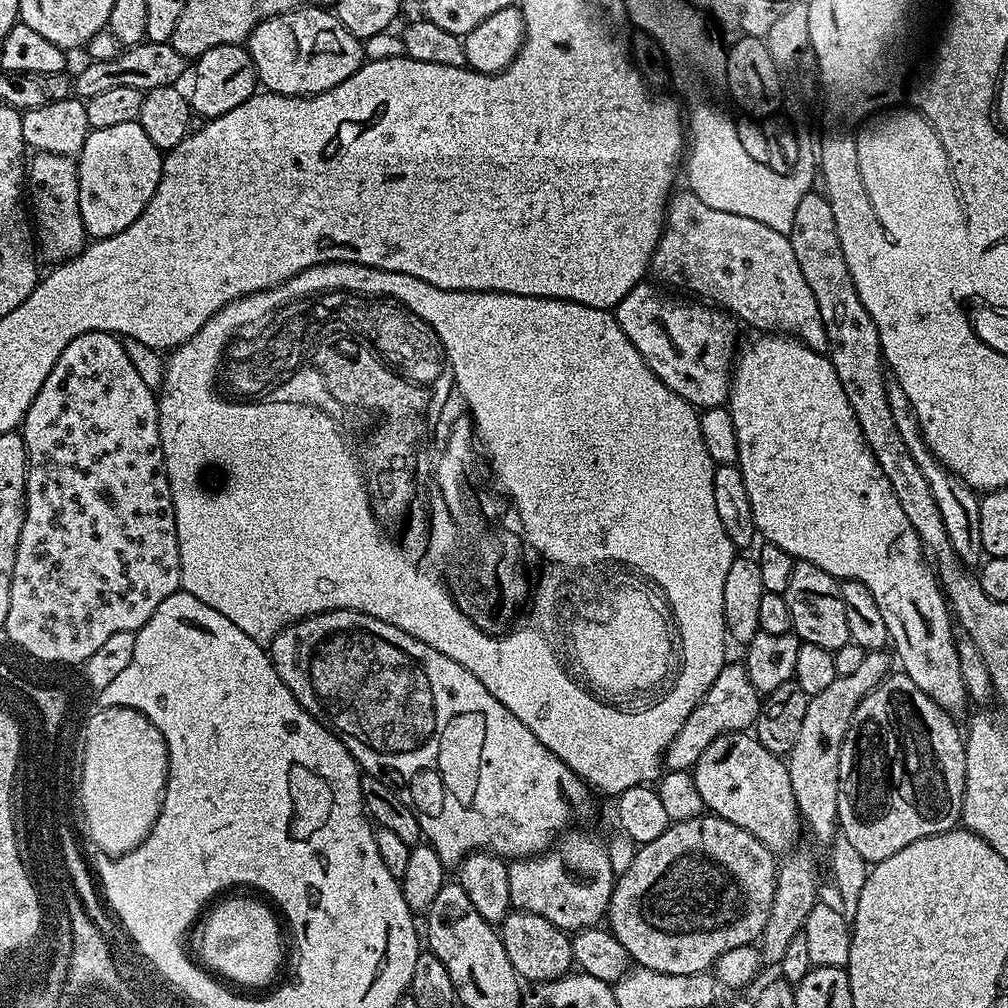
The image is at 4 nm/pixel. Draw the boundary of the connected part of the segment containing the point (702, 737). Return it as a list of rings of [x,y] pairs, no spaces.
[[[732,662],[725,663],[724,668],[714,678],[710,690],[694,706],[690,718],[682,722],[682,730],[674,734],[674,742],[664,751],[663,767],[669,772],[687,772],[698,762],[702,750],[714,742],[724,732],[748,732],[755,725],[760,716],[760,705],[762,703],[762,694],[750,682],[750,674],[744,668],[743,663]]]

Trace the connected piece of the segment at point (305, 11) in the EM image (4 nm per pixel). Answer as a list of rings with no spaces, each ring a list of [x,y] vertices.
[[[307,6],[292,8],[289,12],[283,12],[277,16],[266,18],[248,35],[246,47],[252,59],[253,68],[256,71],[257,81],[259,81],[267,91],[277,92],[283,96],[317,96],[320,92],[325,92],[334,86],[338,86],[338,82],[346,82],[346,78],[350,78],[350,74],[357,72],[360,65],[365,63],[366,60],[366,55],[364,56],[363,50],[360,49],[363,48],[361,41],[356,40],[354,34],[350,34],[350,30],[346,30],[346,26],[342,26],[342,22],[338,22],[335,11],[328,9],[327,12],[324,8],[307,8]]]

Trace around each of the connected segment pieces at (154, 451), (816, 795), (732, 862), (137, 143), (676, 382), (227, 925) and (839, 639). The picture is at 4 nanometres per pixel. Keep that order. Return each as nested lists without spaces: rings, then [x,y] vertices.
[[[87,332],[76,336],[74,342],[70,342],[70,346],[62,350],[50,374],[46,374],[46,382],[42,382],[42,390],[38,390],[34,402],[28,407],[22,425],[28,455],[26,506],[22,538],[18,542],[18,558],[14,558],[14,578],[10,582],[10,614],[6,614],[4,623],[16,638],[21,653],[32,649],[37,656],[47,657],[44,664],[48,666],[83,665],[84,661],[90,658],[90,654],[98,650],[98,646],[103,646],[112,635],[139,632],[150,614],[158,610],[158,602],[166,602],[166,598],[170,598],[170,594],[180,588],[180,543],[176,533],[176,515],[170,494],[170,482],[164,469],[164,455],[160,445],[159,413],[157,393],[150,386],[146,386],[146,382],[142,382],[142,374],[134,370],[134,362],[130,362],[130,354],[126,354],[124,349],[124,340],[113,336],[111,332]]]
[[[887,651],[865,652],[862,662],[854,671],[837,676],[822,694],[811,697],[806,706],[806,718],[802,731],[792,751],[787,753],[786,763],[790,774],[790,786],[794,802],[800,811],[803,827],[820,844],[831,845],[838,835],[838,778],[840,777],[840,751],[848,733],[854,710],[889,675]]]
[[[711,814],[678,820],[649,844],[639,845],[629,868],[617,875],[606,924],[639,967],[662,974],[699,976],[726,950],[759,941],[766,918],[770,918],[777,871],[774,853],[742,826]]]
[[[122,122],[118,126],[93,128],[88,133],[76,160],[78,170],[78,206],[84,228],[92,240],[126,230],[140,217],[154,198],[162,174],[164,156],[142,130],[138,122]]]
[[[641,282],[634,285],[630,294],[622,298],[622,302],[616,305],[614,315],[618,326],[622,326],[622,334],[634,342],[634,350],[642,354],[646,366],[654,370],[657,378],[668,387],[674,394],[697,409],[719,408],[728,399],[730,387],[730,373],[734,367],[734,353],[736,348],[736,328],[731,324],[723,311],[709,306],[703,302],[688,302],[683,304],[675,295],[661,290],[659,287],[651,288],[648,282]]]
[[[263,899],[223,900],[212,913],[209,911],[203,917],[204,929],[200,932],[198,948],[223,979],[240,981],[244,986],[264,986],[275,976],[282,962],[281,921]]]
[[[796,560],[792,565],[790,582],[786,585],[783,595],[790,610],[791,631],[795,632],[805,644],[822,646],[822,650],[836,652],[842,646],[850,643],[850,626],[846,622],[846,605],[842,602],[841,581],[835,576],[826,574],[822,566],[814,566],[808,560]]]

